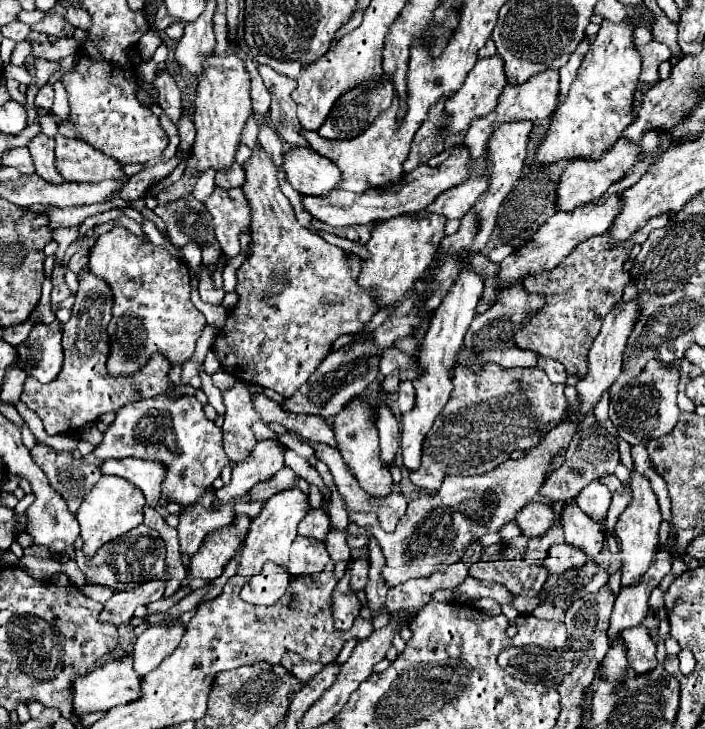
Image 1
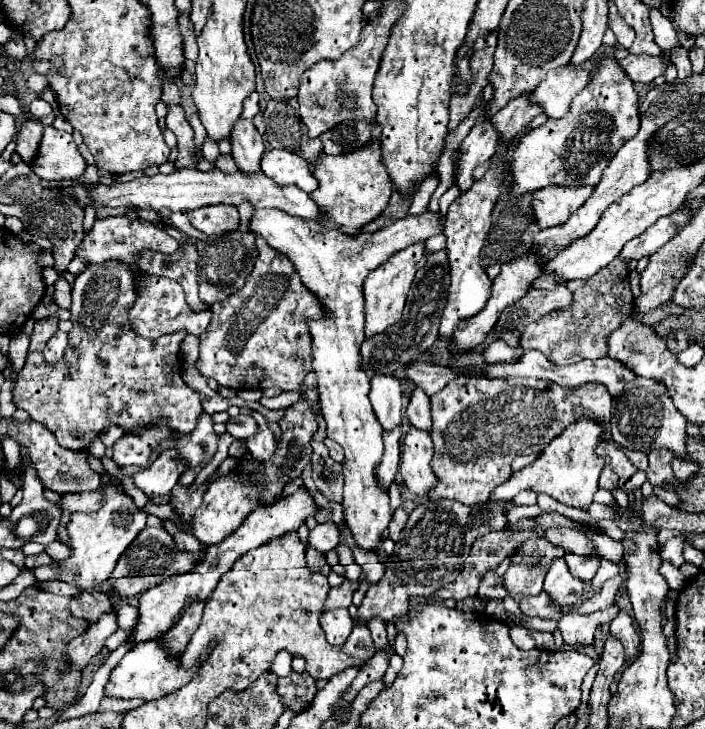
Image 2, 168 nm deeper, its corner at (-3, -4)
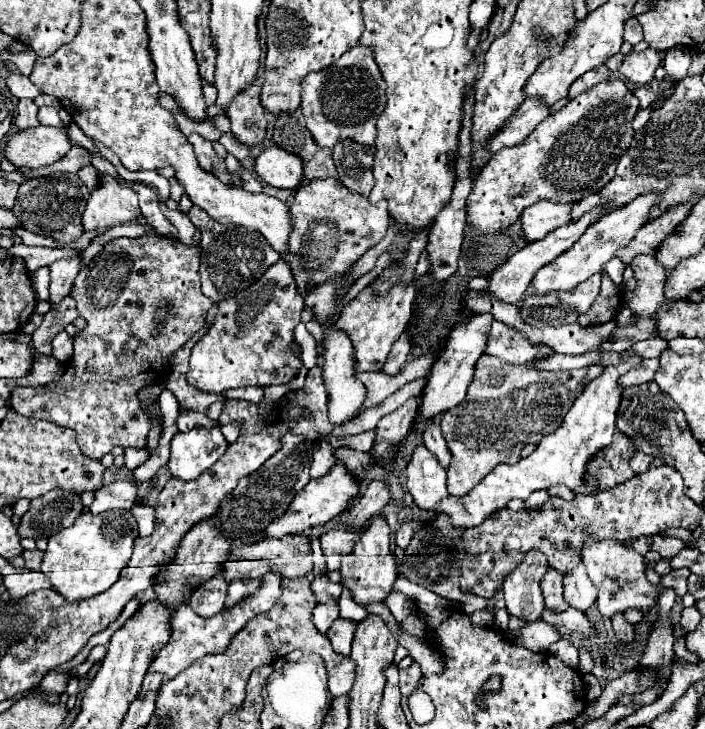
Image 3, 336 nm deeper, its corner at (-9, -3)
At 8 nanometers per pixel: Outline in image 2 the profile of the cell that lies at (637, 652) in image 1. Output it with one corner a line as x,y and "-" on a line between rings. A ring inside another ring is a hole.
619,613
617,619
611,621
609,635
623,643
623,649
625,649
627,657
631,657
631,659
635,657
635,653
639,651
639,633
633,625
633,619
627,613

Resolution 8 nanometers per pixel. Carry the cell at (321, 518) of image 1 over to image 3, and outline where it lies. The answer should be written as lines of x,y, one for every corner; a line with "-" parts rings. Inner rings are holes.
333,528
333,530
327,530
319,540
321,540
323,554
349,554
357,540
357,532

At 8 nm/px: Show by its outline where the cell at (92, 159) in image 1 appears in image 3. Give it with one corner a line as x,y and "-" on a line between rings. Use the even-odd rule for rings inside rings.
37,126
9,136
5,156
19,168
43,168
61,160
71,148
69,136
61,128

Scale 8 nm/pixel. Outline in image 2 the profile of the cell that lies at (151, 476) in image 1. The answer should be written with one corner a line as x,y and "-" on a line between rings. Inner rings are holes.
165,449
149,469
135,473
133,479
135,485
149,497
167,495
177,485
185,469
187,461
175,449

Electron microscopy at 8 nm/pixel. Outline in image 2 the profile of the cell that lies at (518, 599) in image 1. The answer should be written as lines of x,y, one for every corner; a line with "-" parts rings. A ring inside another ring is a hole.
619,574
608,579
595,596
583,602
575,611
579,611
579,614
589,614
609,608
614,604
615,595
624,582
625,578

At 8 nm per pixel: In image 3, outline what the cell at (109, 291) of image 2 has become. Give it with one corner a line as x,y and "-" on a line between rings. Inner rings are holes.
143,236
143,238
117,238
117,240
111,240
105,244
105,248
77,274
75,278
75,284
73,284
73,290
71,290
71,296
75,298
77,302
77,310
79,310
79,316
87,320
87,326
75,336
75,352
73,352
73,358
67,362
63,374
59,380
51,382
51,384
45,384
45,386
37,386
37,388
13,388
11,392
11,406
21,414
21,416
27,416
27,418
41,418
41,420
51,420
59,426
65,426
65,428
73,428
75,434
77,434
77,444
81,448
81,452
89,458
95,458
95,460
101,460
105,454
111,452
113,446
133,446
133,448
147,448
147,434
151,432
153,424
159,424
163,426
163,414
159,410
159,402
155,400
151,406
143,406
141,400
139,400
139,392
151,384
157,384
157,382
165,382
167,374
171,372
169,370
169,364
171,364
171,358
173,354
183,348
183,344
205,324
205,318
207,318
207,312
215,306
213,300
209,300
203,292
201,292
201,284
199,284
199,254
201,254
201,248
199,246
185,246
183,242
175,240
175,238
165,238
165,236
-
169,302
171,304
171,314
169,314
169,320
165,322
165,328
157,328
155,326
155,316
157,316
157,308
161,304

